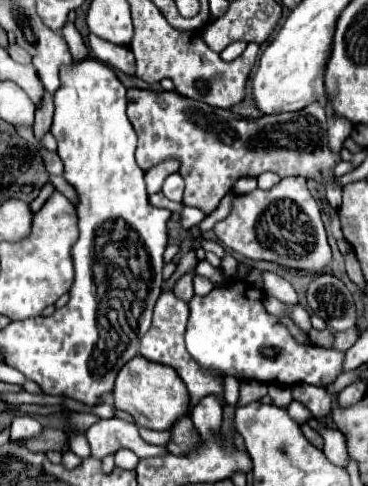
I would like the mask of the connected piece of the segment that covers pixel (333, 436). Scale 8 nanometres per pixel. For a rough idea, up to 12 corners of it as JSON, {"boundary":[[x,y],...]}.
{"boundary":[[320,429],[322,450],[334,465],[346,467],[349,456],[343,434]]}

